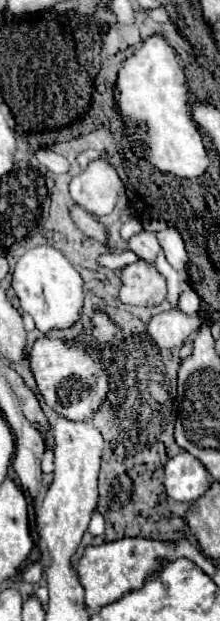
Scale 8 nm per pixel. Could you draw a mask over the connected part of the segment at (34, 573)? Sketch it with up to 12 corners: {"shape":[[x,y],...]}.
{"shape":[[33,563],[23,571],[23,579],[33,585],[41,581],[43,569]]}

